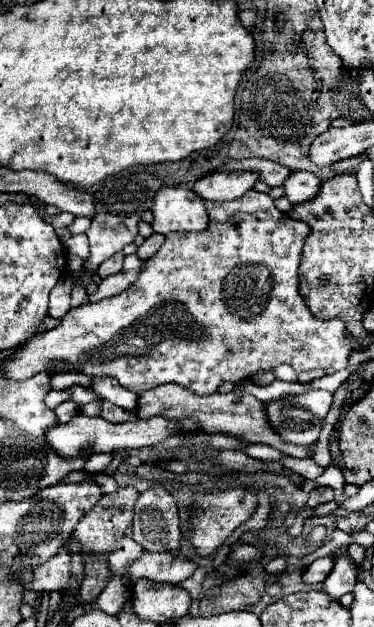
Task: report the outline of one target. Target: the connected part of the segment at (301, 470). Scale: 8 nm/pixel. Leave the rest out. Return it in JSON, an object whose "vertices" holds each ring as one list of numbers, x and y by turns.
{"vertices":[[281,457,279,459,281,465,285,465,287,469,293,469,295,473,299,473,305,479,317,479,319,475,323,475,323,469,313,461,313,459,293,459,293,457]]}

